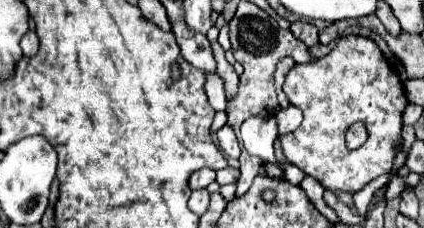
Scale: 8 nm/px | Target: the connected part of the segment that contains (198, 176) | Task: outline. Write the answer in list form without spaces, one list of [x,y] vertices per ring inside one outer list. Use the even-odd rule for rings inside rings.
[[[200,168],[190,176],[190,188],[192,190],[206,188],[210,182],[214,182],[214,178],[216,178],[216,172],[212,168]]]

